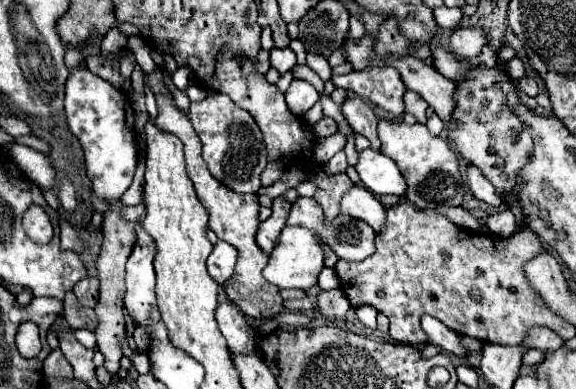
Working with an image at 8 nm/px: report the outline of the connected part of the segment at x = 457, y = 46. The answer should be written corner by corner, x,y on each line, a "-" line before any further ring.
458,28
450,36
448,50
460,60
470,60
480,54
480,48
484,44
486,44
486,34
480,28

